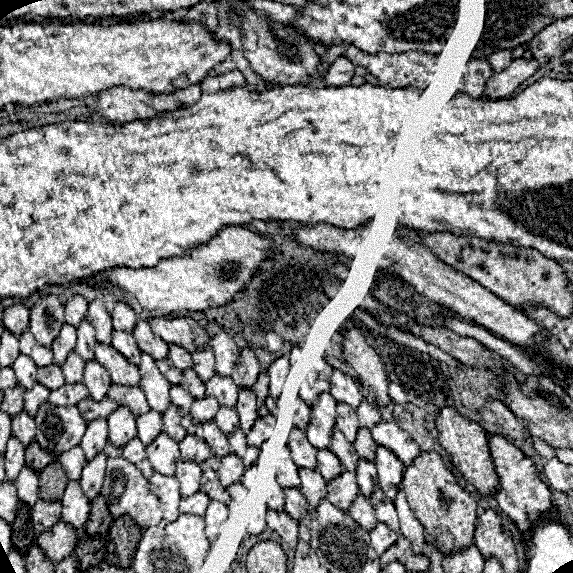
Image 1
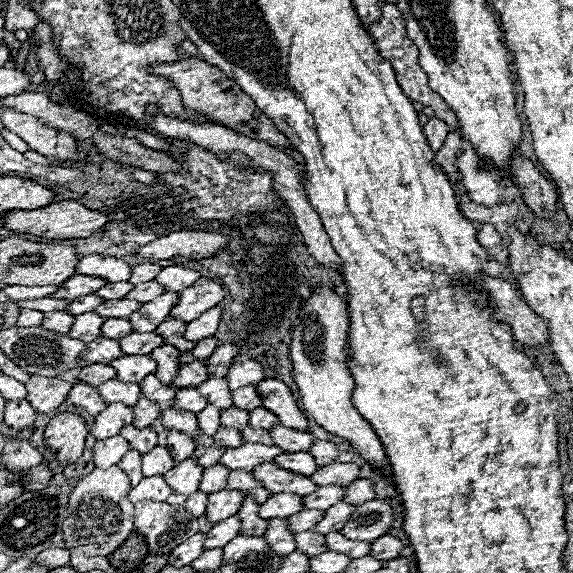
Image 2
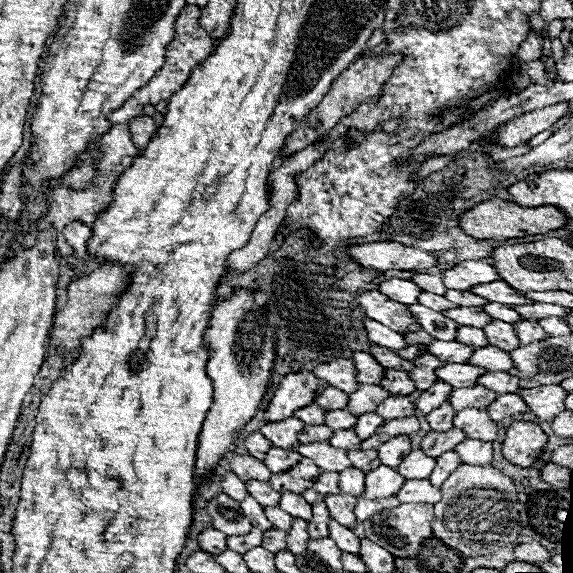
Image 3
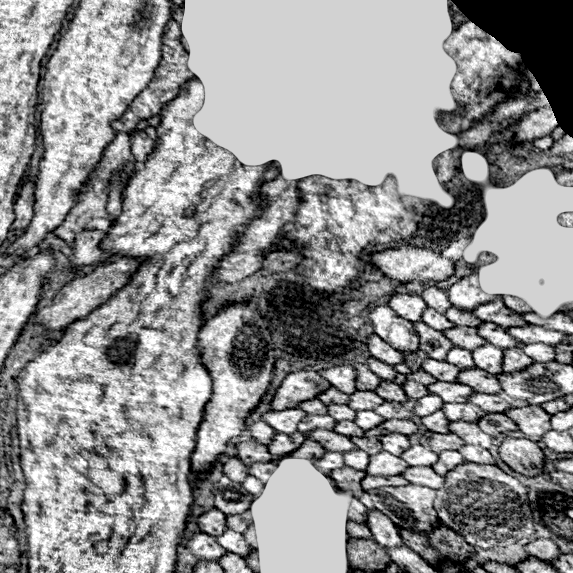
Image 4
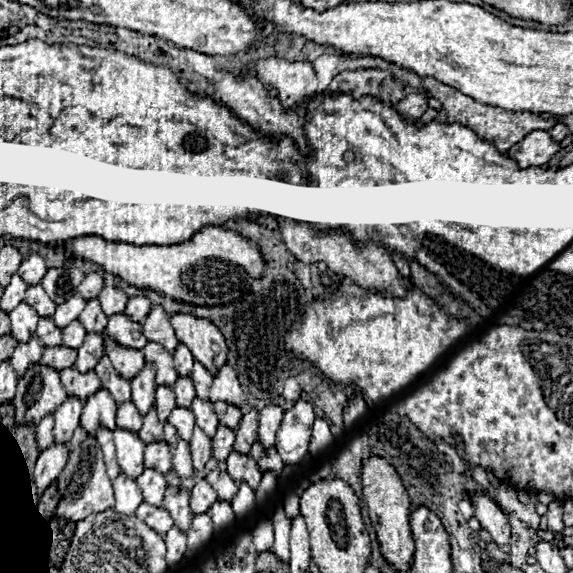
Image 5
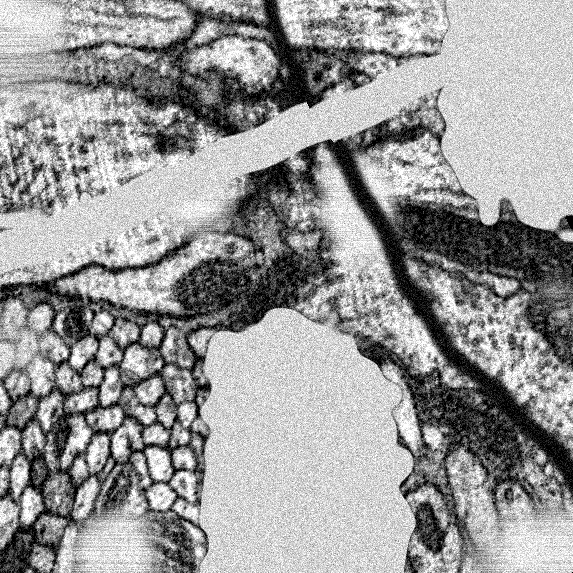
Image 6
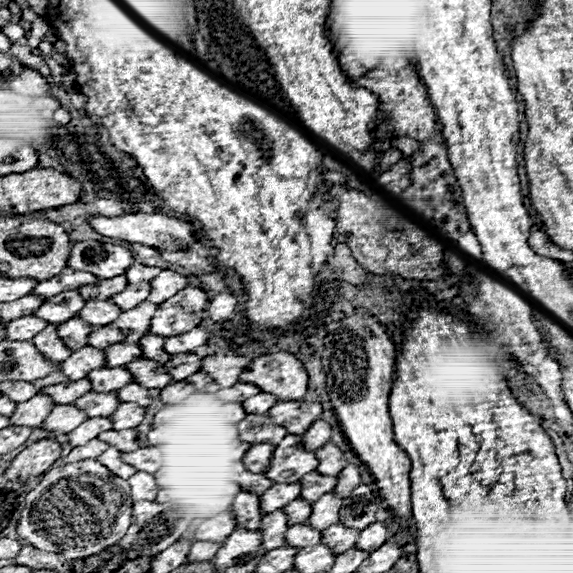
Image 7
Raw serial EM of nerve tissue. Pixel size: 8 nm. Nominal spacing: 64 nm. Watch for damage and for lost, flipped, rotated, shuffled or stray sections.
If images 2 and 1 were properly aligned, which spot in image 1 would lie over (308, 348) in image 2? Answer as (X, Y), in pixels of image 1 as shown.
(212, 280)

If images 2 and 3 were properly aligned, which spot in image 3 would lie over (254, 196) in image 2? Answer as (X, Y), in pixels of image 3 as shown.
(317, 206)

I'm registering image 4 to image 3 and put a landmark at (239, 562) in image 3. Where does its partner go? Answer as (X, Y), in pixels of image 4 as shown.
(235, 540)

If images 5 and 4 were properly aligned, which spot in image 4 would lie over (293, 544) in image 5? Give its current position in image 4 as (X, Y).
(555, 327)

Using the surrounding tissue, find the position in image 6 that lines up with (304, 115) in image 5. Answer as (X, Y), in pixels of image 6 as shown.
(272, 93)

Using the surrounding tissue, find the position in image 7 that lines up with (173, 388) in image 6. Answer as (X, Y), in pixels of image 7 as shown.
(258, 436)

